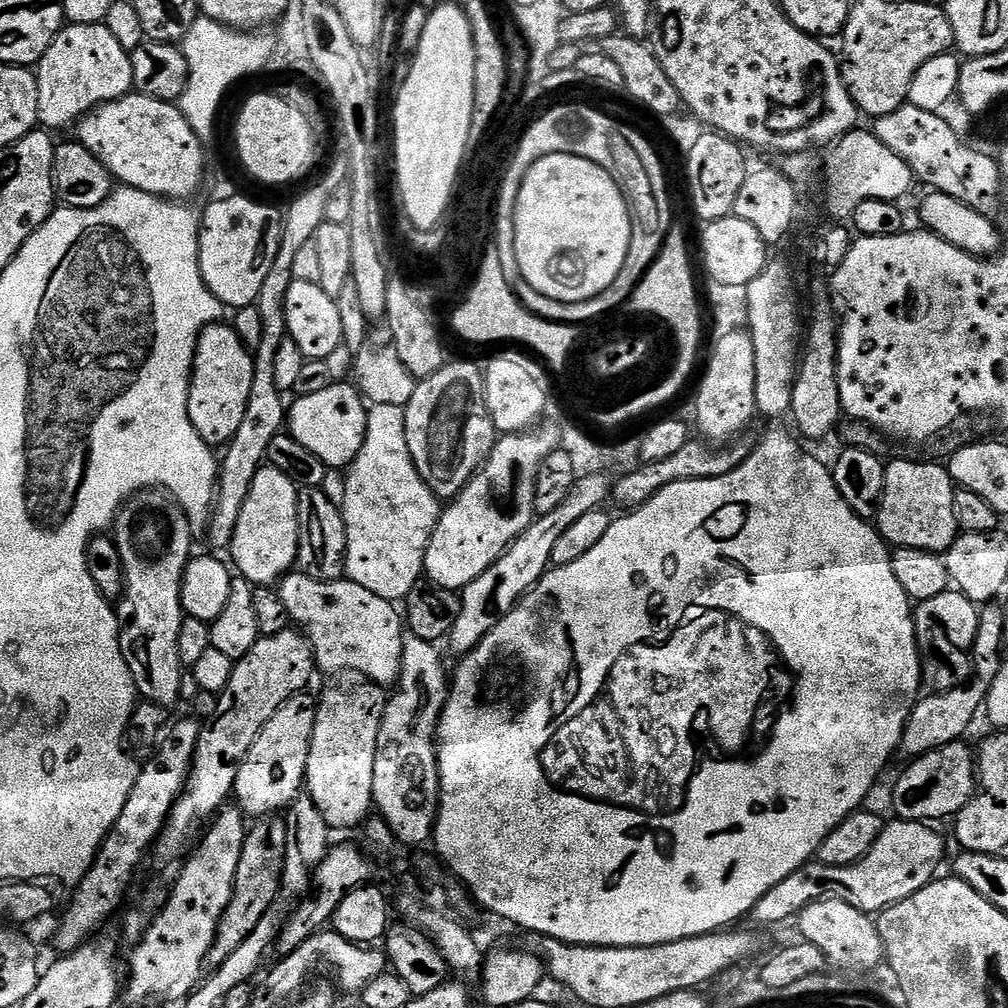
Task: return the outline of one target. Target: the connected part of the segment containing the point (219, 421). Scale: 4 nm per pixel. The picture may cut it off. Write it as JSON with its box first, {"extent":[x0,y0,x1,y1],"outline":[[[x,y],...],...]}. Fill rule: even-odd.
{"extent":[188,323,255,446],"outline":[[[231,323],[204,328],[196,343],[192,380],[188,383],[188,413],[194,430],[210,446],[227,445],[238,434],[238,426],[242,426],[242,417],[246,415],[246,402],[250,402],[255,365],[253,353],[238,338]]]}

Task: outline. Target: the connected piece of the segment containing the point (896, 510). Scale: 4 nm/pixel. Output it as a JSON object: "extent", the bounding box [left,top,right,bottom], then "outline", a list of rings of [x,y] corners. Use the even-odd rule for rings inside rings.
{"extent":[874,459,958,554],"outline":[[[889,459],[884,466],[884,493],[880,510],[874,517],[875,527],[889,545],[943,554],[958,535],[954,518],[956,489],[957,485],[943,463]]]}

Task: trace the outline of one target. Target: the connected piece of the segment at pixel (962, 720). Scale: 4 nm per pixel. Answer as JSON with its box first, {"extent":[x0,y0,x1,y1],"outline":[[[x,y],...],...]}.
{"extent":[899,602,1004,758],"outline":[[[993,602],[979,609],[978,634],[972,647],[972,673],[968,675],[968,680],[945,692],[921,695],[912,707],[899,747],[899,751],[905,752],[908,758],[924,756],[940,747],[963,741],[968,727],[975,722],[976,715],[979,712],[981,715],[982,709],[987,705],[990,686],[994,686],[994,678],[998,678],[1002,659],[1000,651],[1004,648],[1004,612],[998,605],[999,603]]]}

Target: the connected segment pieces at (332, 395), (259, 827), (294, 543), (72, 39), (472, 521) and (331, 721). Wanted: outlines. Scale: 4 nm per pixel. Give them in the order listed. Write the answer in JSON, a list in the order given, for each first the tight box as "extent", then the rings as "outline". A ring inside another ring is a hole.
[{"extent":[286,382,368,469],"outline":[[[333,382],[318,394],[296,396],[286,412],[287,431],[329,469],[343,469],[362,450],[366,438],[368,408],[363,395],[348,382]]]},{"extent":[207,814,288,970],"outline":[[[273,814],[255,821],[256,824],[247,829],[244,833],[244,845],[242,846],[242,858],[238,858],[238,874],[234,874],[234,890],[230,898],[230,906],[226,906],[226,914],[222,914],[220,925],[214,938],[214,946],[210,946],[207,967],[215,970],[254,934],[254,926],[262,922],[262,918],[268,912],[273,911],[272,903],[276,900],[276,895],[281,895],[282,885],[284,882],[284,863],[286,862],[286,842],[288,841],[288,822],[283,815]]]},{"extent":[230,466,300,586],"outline":[[[262,466],[258,474],[254,474],[250,494],[246,494],[246,502],[242,502],[242,514],[238,514],[238,526],[234,526],[230,549],[235,571],[253,586],[275,585],[297,567],[296,555],[300,549],[298,501],[297,481],[282,470]]]},{"extent":[35,24,133,129],"outline":[[[68,24],[61,28],[35,69],[38,118],[45,129],[75,125],[101,104],[120,100],[133,91],[132,57],[102,24]]]},{"extent":[424,426,562,593],"outline":[[[537,426],[519,434],[504,434],[467,484],[441,511],[434,534],[426,546],[424,576],[431,583],[459,593],[478,574],[486,574],[498,558],[536,519],[534,486],[546,454],[561,447],[562,432],[556,426]]]},{"extent":[304,682,386,829],"outline":[[[360,682],[357,688],[347,692],[344,688],[332,688],[323,697],[319,697],[316,706],[316,721],[310,738],[308,761],[304,771],[307,795],[312,797],[314,806],[322,814],[329,829],[359,829],[369,819],[373,811],[372,795],[374,794],[374,758],[378,754],[378,730],[380,720],[384,717],[386,692],[379,684]]]}]

